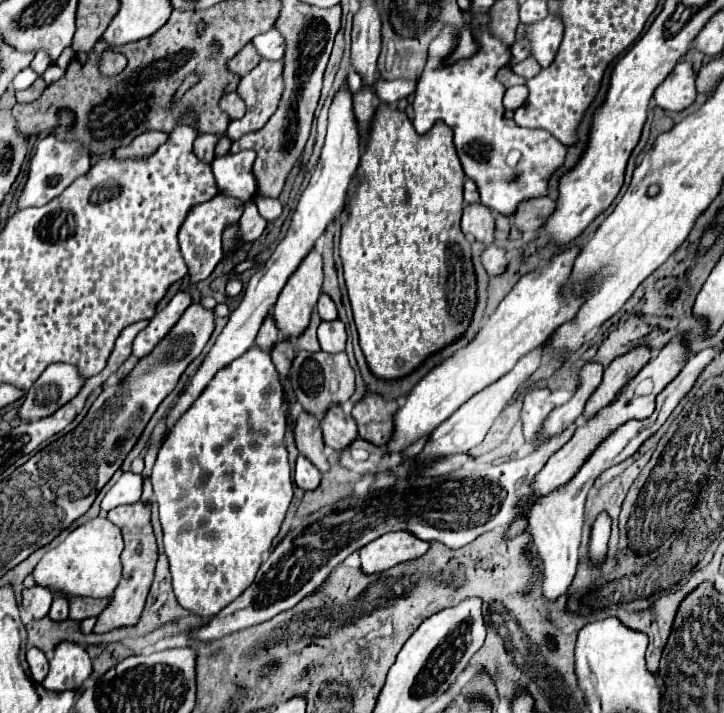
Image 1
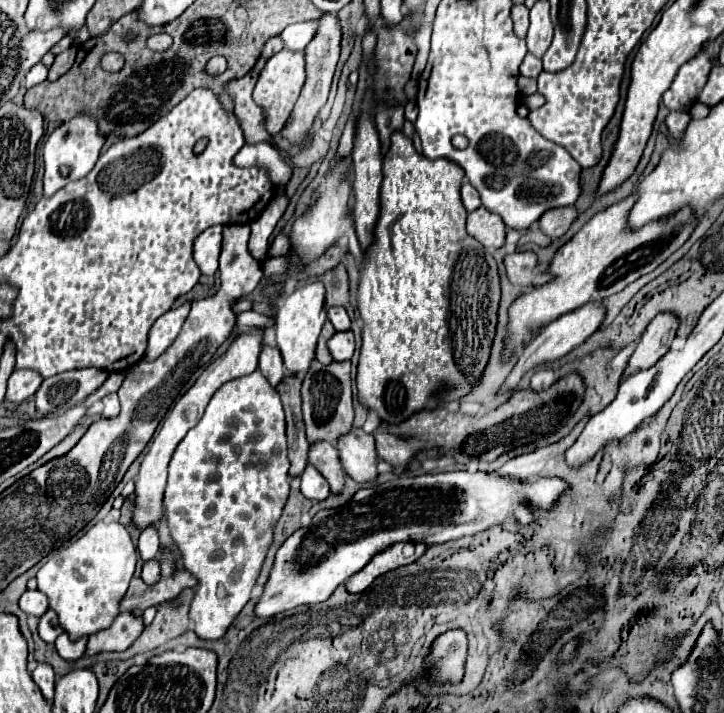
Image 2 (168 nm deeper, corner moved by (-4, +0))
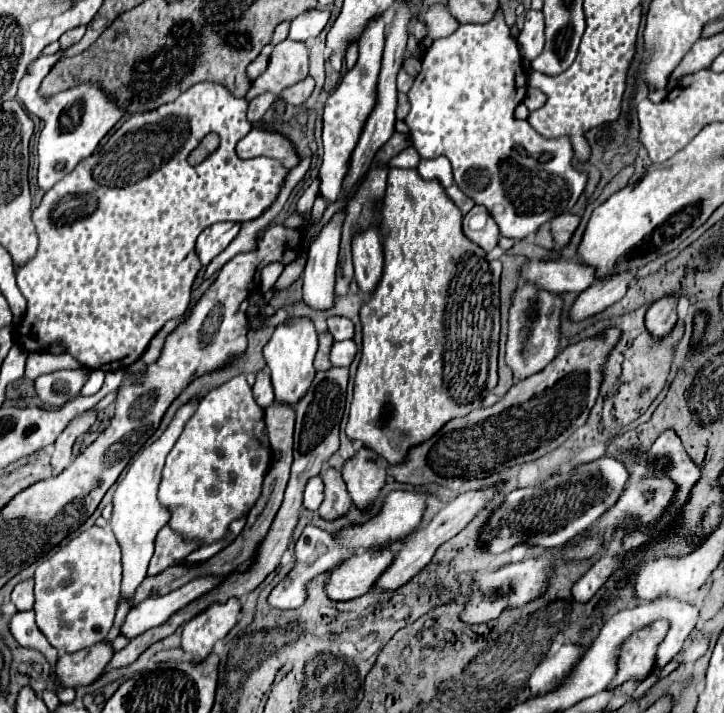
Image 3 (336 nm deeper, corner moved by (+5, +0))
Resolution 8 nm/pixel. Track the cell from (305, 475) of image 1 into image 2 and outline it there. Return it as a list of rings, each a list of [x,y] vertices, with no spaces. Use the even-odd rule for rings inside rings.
[[[307,465],[303,475],[301,475],[301,493],[307,499],[319,499],[319,501],[329,495],[327,481],[323,479],[323,475],[313,465]]]

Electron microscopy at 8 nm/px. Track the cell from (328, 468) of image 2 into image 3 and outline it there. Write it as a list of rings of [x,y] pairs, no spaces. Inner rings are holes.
[[[328,469],[322,473],[324,481],[324,501],[318,509],[318,515],[326,521],[334,521],[338,517],[344,517],[352,505],[352,499],[346,491],[346,483],[342,479],[342,473],[338,469]]]

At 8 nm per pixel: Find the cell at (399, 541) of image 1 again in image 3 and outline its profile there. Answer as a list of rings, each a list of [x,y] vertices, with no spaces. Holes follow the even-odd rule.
[[[378,549],[360,553],[358,557],[348,557],[330,573],[326,581],[326,595],[332,601],[350,601],[362,597],[372,589],[374,581],[392,563],[392,559],[392,549]]]

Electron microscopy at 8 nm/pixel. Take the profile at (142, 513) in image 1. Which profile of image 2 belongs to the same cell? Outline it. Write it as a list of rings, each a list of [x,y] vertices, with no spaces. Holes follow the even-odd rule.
[[[131,611],[119,613],[115,621],[107,627],[101,629],[99,633],[93,633],[87,643],[87,655],[95,655],[101,651],[125,651],[145,629],[143,617],[135,615]]]

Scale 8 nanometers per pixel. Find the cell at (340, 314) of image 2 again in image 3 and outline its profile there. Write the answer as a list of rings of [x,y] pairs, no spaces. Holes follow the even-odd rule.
[[[328,317],[328,331],[334,341],[346,341],[354,337],[354,323],[346,317]]]

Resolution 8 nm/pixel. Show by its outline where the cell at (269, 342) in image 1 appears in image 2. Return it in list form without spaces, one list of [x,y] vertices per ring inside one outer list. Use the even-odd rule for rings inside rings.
[[[263,345],[259,355],[259,369],[269,379],[271,385],[277,385],[283,379],[283,357],[279,357],[279,349],[271,345]]]

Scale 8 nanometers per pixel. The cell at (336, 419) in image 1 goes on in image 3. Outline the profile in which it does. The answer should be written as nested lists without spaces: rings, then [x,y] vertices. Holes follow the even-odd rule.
[[[350,459],[342,469],[342,477],[354,505],[360,511],[368,511],[376,503],[386,483],[386,469],[380,465],[380,461]]]

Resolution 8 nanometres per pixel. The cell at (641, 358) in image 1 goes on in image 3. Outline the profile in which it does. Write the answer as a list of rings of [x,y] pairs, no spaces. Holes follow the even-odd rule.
[[[666,295],[650,305],[646,313],[646,329],[654,337],[664,337],[666,333],[672,331],[678,319],[676,305],[678,305],[678,295]]]

